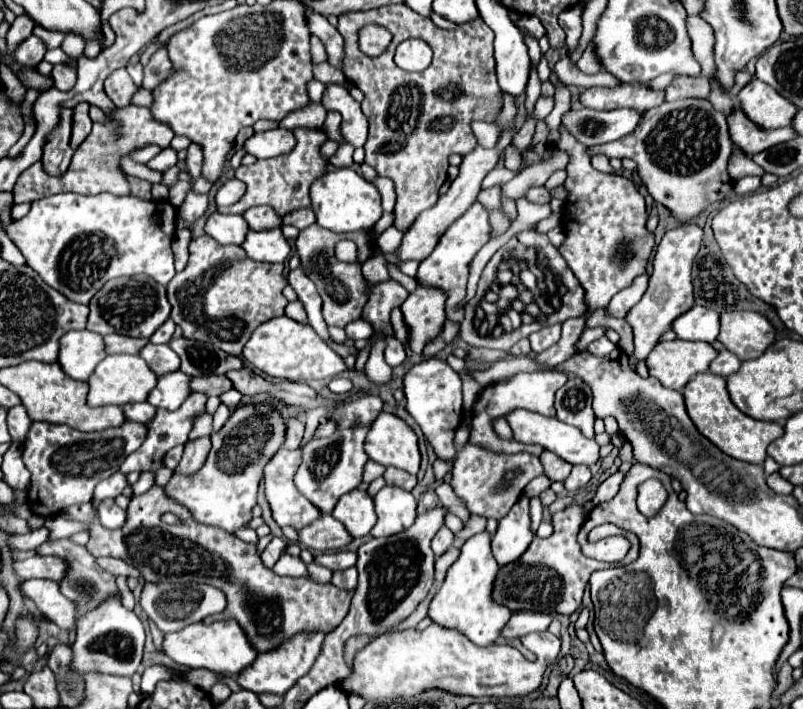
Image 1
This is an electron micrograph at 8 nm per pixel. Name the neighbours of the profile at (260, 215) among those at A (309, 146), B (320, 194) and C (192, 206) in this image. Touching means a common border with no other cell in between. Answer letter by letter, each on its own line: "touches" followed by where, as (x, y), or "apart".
A: touches (267, 205)
B: apart
C: apart

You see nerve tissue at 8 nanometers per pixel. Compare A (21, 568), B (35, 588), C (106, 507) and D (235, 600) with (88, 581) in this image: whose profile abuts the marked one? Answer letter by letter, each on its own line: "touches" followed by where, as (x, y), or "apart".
A: touches (60, 560)
B: touches (67, 598)
C: apart
D: touches (89, 552)

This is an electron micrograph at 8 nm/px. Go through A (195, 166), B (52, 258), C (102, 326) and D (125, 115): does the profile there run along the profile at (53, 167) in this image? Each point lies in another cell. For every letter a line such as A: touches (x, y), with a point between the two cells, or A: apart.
A: apart
B: apart
C: apart
D: touches (57, 175)

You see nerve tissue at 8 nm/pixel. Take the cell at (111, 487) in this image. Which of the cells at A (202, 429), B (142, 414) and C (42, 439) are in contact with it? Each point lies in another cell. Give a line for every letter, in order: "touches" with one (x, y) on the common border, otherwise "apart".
A: apart
B: apart
C: touches (101, 480)

